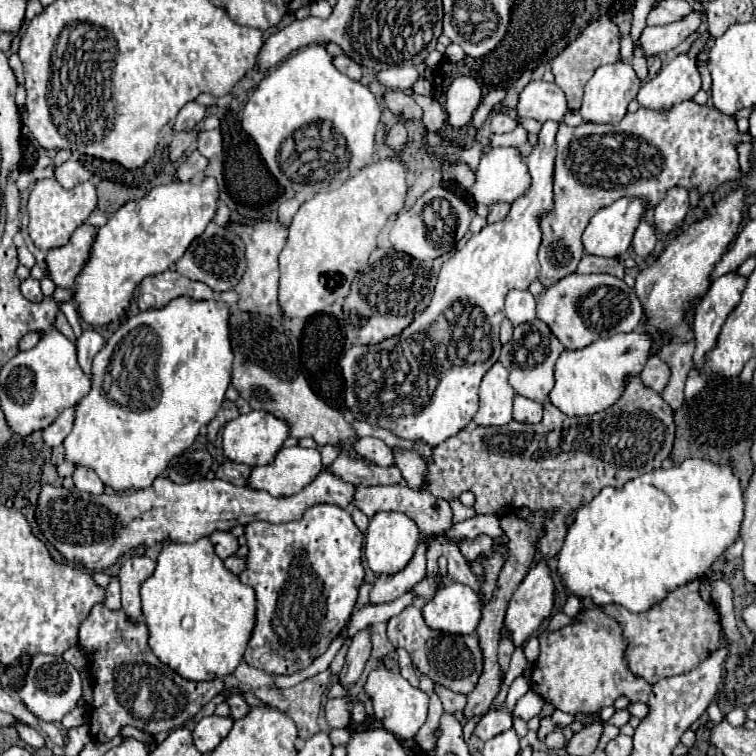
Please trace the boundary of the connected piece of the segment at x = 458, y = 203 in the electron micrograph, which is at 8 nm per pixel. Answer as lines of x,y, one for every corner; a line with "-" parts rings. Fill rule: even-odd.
431,187
427,193
423,193
423,197
419,197
415,201
415,205
411,209
403,209
395,217
391,233
389,233
389,241
391,241
391,247
395,251
407,253
407,255
411,255
411,257
415,257
419,261
433,261
433,259
437,259
437,257
441,257
441,255
445,255
445,253
455,249
455,245
467,233
471,219
473,219
473,211
469,207
465,207
463,199
455,197
453,193
445,191
443,187
-
437,199
439,199
439,209
433,207
433,211
435,211
433,225
427,225
423,213

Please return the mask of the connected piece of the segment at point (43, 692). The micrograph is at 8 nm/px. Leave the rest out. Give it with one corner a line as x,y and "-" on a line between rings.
37,655
31,661
25,685
19,689
19,697
41,721
61,721
81,699
81,675
71,663
63,661
63,657

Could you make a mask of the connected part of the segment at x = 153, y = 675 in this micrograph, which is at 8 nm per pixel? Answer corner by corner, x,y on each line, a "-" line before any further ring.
103,603
95,605
89,613
89,617
81,623
79,629
79,645
87,653
87,659
91,663
91,677
93,677
93,705
91,705
91,737
95,741
111,741
125,725
139,727
151,735
157,735
161,731
171,731
175,727
181,727
185,721
189,721
205,703
209,703
217,693
223,691
223,681
187,681
179,677
173,669
163,665
153,649
147,643
149,629
145,623
133,623
129,617
125,617
125,611
109,611

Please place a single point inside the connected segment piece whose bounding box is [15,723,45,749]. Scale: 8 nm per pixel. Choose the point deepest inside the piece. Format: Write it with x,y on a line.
33,738

